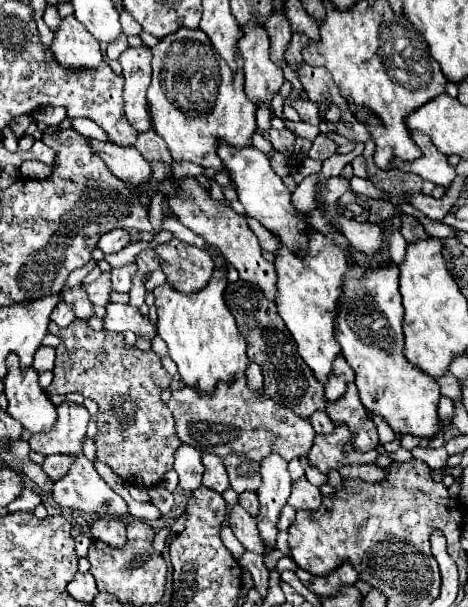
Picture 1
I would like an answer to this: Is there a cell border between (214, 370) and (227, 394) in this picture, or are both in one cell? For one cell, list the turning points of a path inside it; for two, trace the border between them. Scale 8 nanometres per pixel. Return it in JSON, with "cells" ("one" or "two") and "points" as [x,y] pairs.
{"cells":"two","points":[[185,386],[194,387],[201,393],[211,394],[219,381],[226,381],[231,384],[235,373],[245,372]]}

